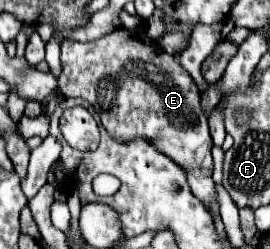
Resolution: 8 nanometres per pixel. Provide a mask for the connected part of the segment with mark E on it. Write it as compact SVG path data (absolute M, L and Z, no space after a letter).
M138 25L136 29L114 29L112 33L92 43L64 39L60 61L62 73L58 77L58 89L64 93L64 97L82 97L92 103L92 107L100 115L102 125L110 131L114 139L130 141L136 137L144 137L152 141L164 155L170 155L186 171L190 189L200 201L208 205L218 201L216 183L212 181L212 139L208 133L208 119L200 105L200 91L190 73L180 65L180 61L160 49L156 39L150 41L142 25Z

